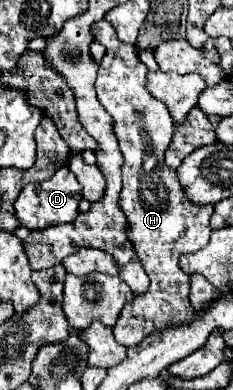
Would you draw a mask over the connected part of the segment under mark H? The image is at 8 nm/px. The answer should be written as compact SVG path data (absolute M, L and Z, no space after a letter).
M101 20L99 24L91 26L91 34L93 38L105 46L105 56L99 62L99 70L97 70L97 80L95 80L95 90L97 90L97 98L103 104L103 108L111 114L113 118L113 132L119 140L119 150L125 158L123 162L123 190L121 190L121 200L119 206L123 208L127 222L129 222L129 238L135 246L137 258L141 260L145 272L149 274L151 286L143 296L135 296L135 300L131 304L127 304L121 310L121 316L117 320L117 324L113 326L115 332L115 340L123 346L133 346L139 344L141 340L145 340L149 334L165 330L165 328L173 328L173 326L187 326L195 320L195 310L189 304L189 276L185 276L185 272L179 266L179 258L183 254L189 252L197 252L199 248L203 248L209 242L211 236L211 214L213 214L213 206L201 206L201 204L193 204L179 180L177 180L177 172L167 168L163 156L165 150L171 144L173 138L173 120L169 116L169 110L165 108L165 104L161 104L157 98L151 96L151 92L147 90L147 66L139 60L139 50L135 44L125 44L117 38L117 34L113 32L113 26L107 20Z

